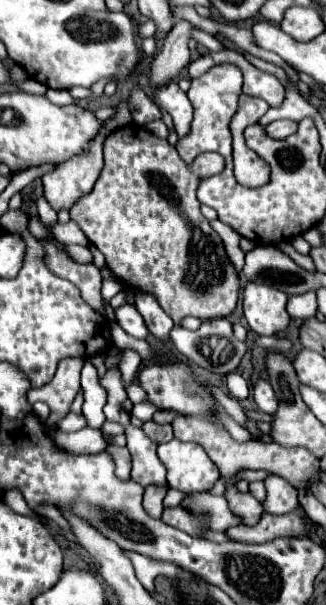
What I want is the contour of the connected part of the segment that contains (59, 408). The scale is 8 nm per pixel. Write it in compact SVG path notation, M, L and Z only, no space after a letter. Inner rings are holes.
M81 358L61 360L53 380L49 384L45 384L41 388L33 388L29 392L27 398L31 404L35 404L37 400L49 404L49 408L51 408L49 426L51 428L57 428L57 422L69 414L71 402L81 388L79 386L79 374L81 374L83 364L85 364L85 360L81 360Z

